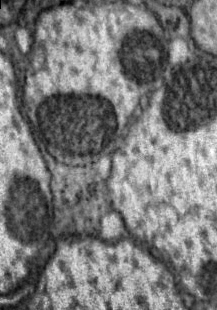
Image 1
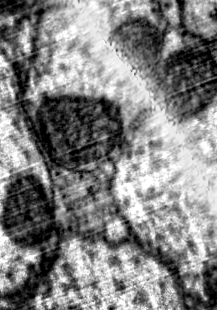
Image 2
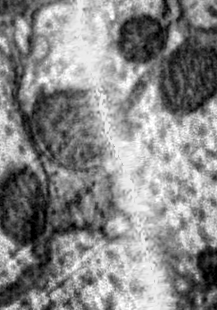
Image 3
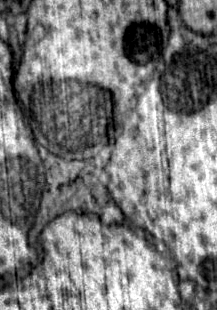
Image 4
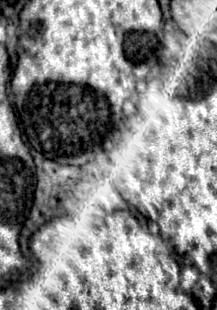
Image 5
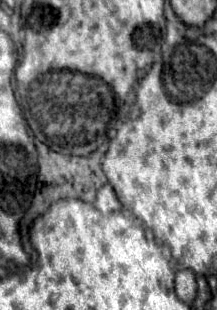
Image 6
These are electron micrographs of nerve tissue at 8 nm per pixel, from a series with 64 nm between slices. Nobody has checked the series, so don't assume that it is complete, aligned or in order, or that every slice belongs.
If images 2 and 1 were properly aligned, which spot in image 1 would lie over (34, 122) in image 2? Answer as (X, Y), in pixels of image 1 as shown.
(30, 115)

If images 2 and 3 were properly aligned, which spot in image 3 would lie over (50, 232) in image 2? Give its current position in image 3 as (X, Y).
(47, 233)

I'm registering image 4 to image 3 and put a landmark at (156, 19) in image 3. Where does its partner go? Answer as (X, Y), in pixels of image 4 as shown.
(157, 27)

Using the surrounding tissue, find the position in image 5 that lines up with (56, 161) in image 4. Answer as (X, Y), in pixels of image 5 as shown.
(51, 168)

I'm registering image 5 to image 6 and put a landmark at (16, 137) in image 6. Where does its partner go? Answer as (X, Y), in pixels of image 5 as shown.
(11, 144)

